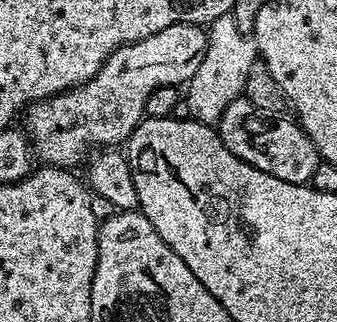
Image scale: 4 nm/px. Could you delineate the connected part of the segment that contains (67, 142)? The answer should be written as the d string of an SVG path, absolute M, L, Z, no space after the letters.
M175 24L166 26L166 30L158 30L158 34L150 34L150 38L114 50L114 54L110 54L110 58L100 67L98 74L94 74L85 84L59 92L48 100L37 100L36 103L27 106L22 116L22 128L29 144L32 145L33 153L39 159L41 156L45 165L72 170L77 167L75 164L83 165L93 150L123 145L140 125L141 120L145 119L146 98L150 98L150 94L154 94L156 88L187 85L194 70L198 70L202 63L202 58L206 58L207 45L208 34L201 25Z

